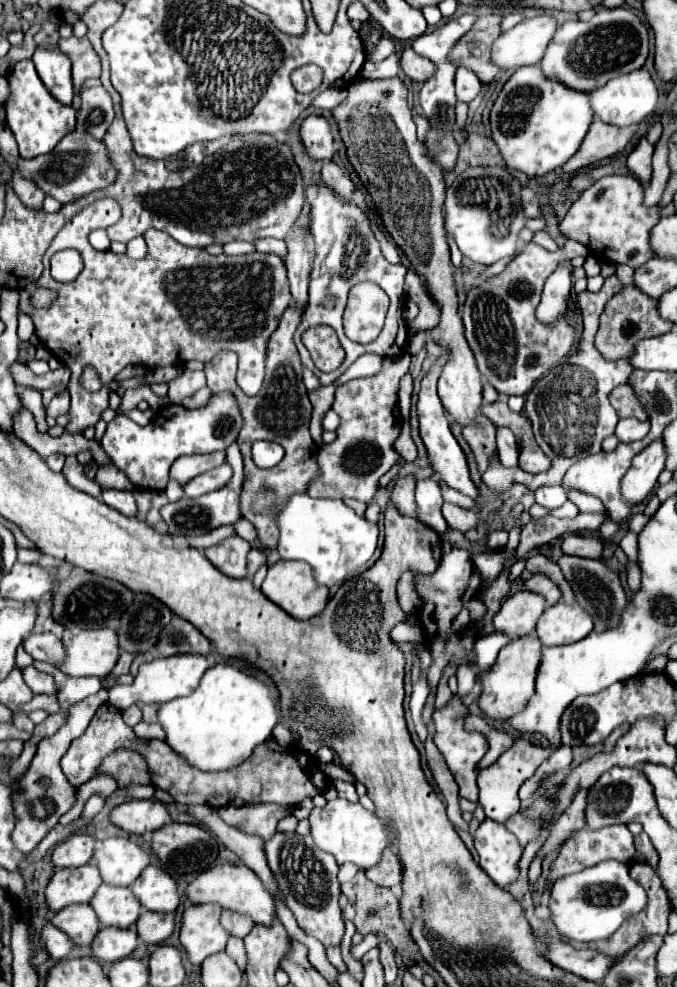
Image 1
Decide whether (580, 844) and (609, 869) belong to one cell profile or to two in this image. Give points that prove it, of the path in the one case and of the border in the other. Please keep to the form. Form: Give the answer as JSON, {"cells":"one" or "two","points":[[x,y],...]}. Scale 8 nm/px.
{"cells":"two","points":[[547,897],[551,893],[551,887],[560,878],[580,873],[582,870],[591,868],[604,860],[614,859],[618,862],[628,863]]}

